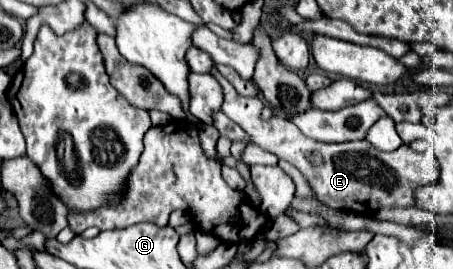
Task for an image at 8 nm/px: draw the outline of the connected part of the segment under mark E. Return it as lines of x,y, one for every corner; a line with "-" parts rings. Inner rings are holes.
216,67
210,69
210,75
216,77
224,89
222,111
236,121
250,137
250,141
280,159
290,161
308,181
314,197
324,205
340,211
354,211
360,215
374,215
384,207
412,207
414,189
422,177
422,157
434,157
430,151
416,153
408,145
392,153
374,149
368,141
350,141
350,143
320,143
310,137
304,137
300,129
284,119
282,115
272,115
268,121
260,119
262,101
258,97
242,97
236,89
218,73

